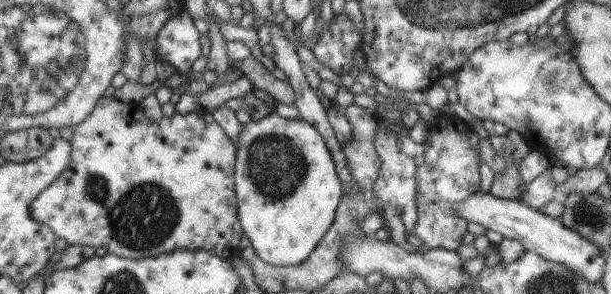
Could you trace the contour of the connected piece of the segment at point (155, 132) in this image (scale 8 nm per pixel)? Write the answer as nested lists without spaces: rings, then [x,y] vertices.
[[[108,94],[95,104],[92,113],[85,121],[71,126],[71,129],[73,130],[73,135],[70,138],[72,160],[69,162],[67,169],[30,203],[31,217],[43,225],[47,225],[57,238],[64,239],[73,245],[85,244],[94,248],[105,247],[108,253],[131,259],[155,257],[174,249],[203,250],[230,261],[240,256],[245,237],[239,223],[237,198],[234,190],[236,144],[224,132],[224,129],[215,122],[212,113],[208,113],[207,110],[201,108],[201,110],[196,109],[186,115],[175,112],[172,117],[164,116],[159,122],[153,122],[153,120],[144,117],[138,104],[119,101]]]

